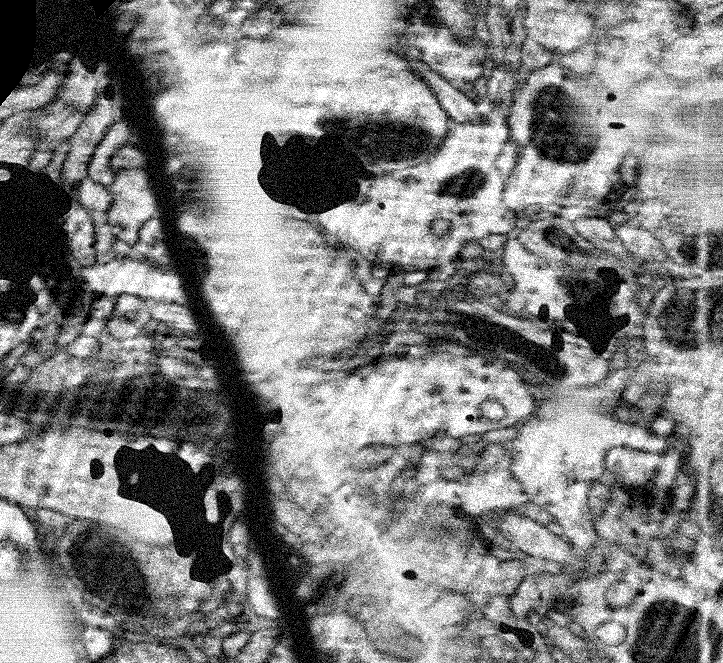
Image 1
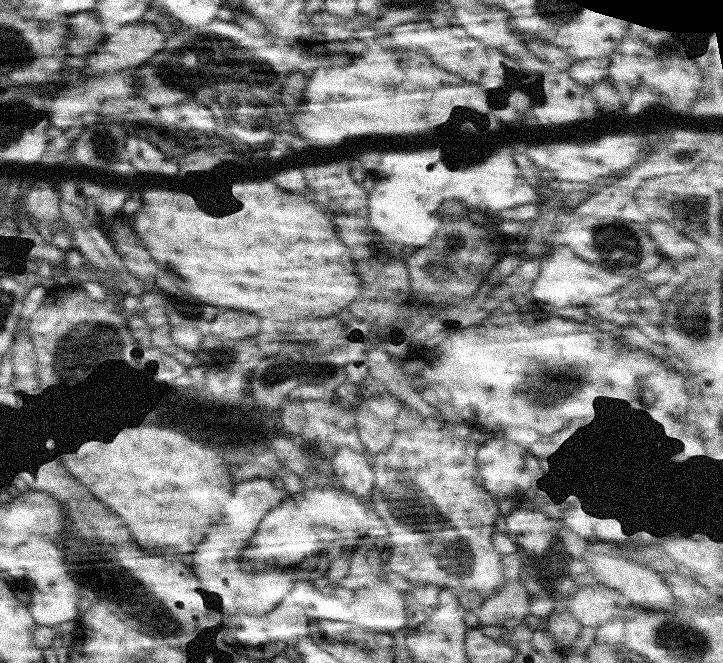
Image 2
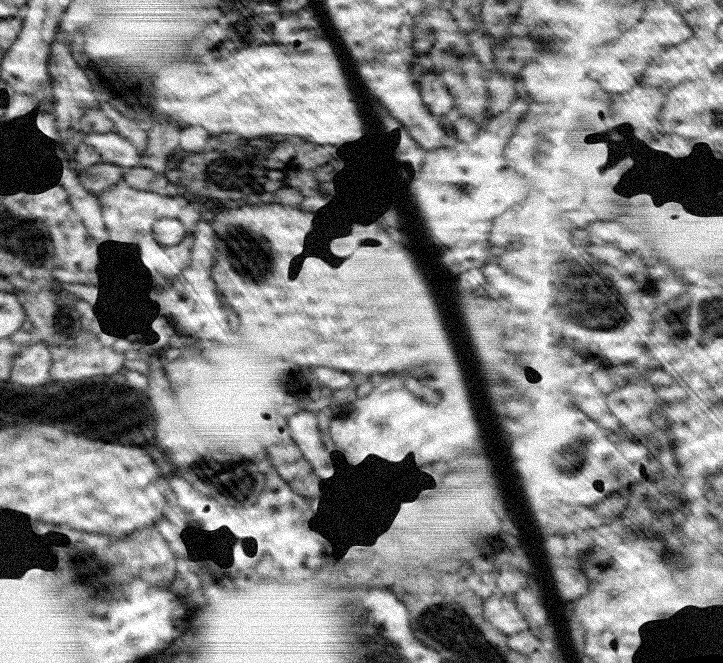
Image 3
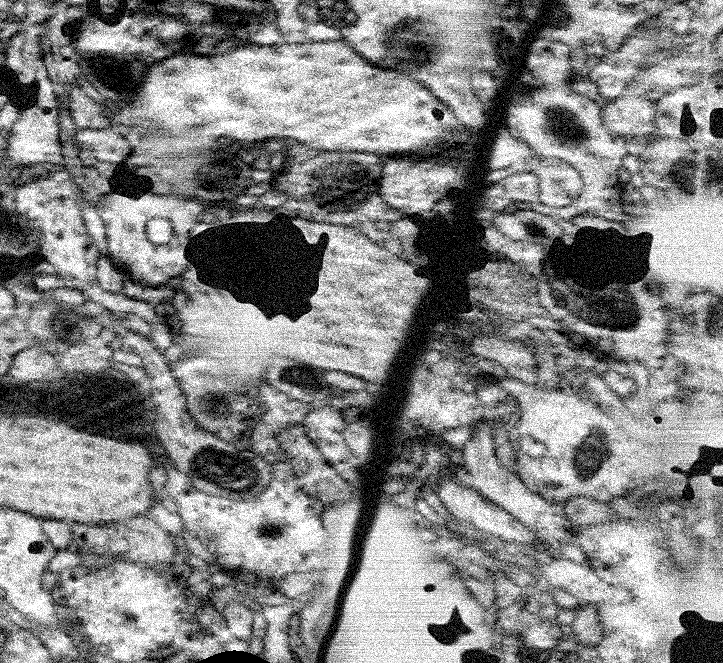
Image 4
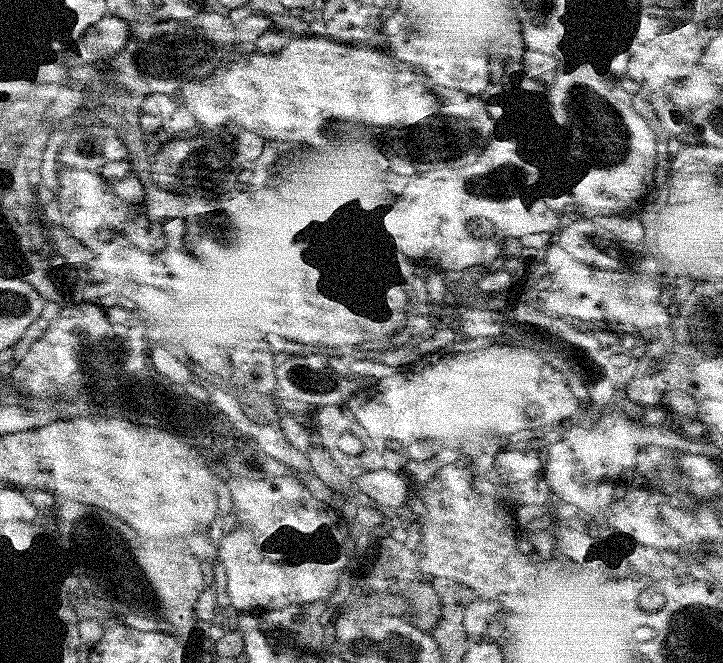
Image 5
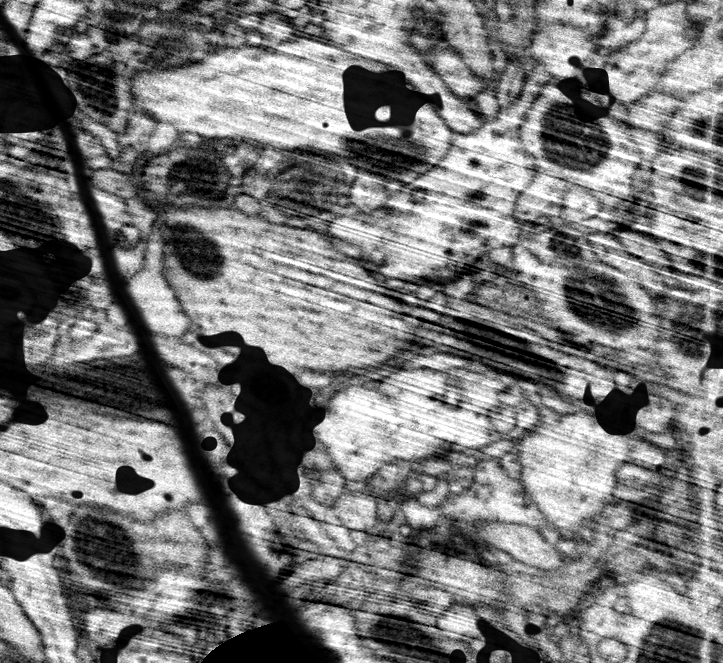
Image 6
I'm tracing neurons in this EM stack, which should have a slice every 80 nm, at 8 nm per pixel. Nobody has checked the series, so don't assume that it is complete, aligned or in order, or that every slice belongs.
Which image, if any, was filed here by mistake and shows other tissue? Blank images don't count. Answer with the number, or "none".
none

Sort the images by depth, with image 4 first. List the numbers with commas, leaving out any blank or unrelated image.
4, 3, 6, 1, 5, 2

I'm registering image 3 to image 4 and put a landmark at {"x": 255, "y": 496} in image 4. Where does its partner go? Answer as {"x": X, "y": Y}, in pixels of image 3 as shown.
{"x": 245, "y": 500}

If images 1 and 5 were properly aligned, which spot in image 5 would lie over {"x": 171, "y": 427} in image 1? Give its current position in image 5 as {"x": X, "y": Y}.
{"x": 154, "y": 417}

